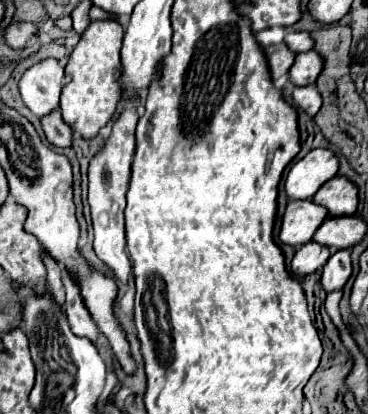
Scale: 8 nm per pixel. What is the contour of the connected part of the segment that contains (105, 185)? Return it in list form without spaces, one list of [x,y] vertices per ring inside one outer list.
[[[124,100],[122,112],[114,118],[112,134],[100,154],[96,154],[90,162],[88,170],[88,202],[92,208],[92,226],[94,226],[94,252],[96,256],[112,270],[114,278],[120,282],[128,282],[132,274],[132,262],[126,252],[126,236],[124,236],[124,208],[126,208],[126,192],[132,174],[132,158],[136,152],[136,124],[138,124],[138,100]]]

